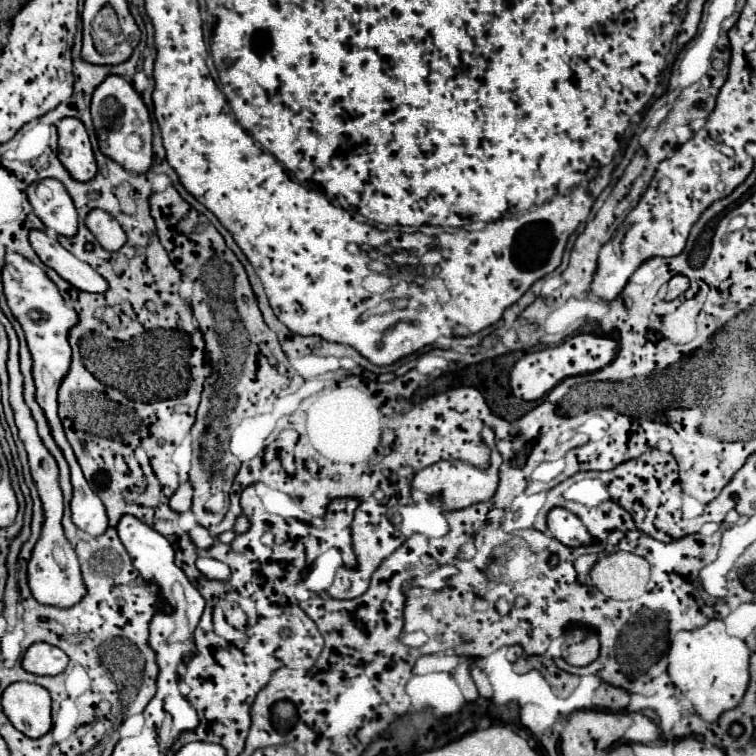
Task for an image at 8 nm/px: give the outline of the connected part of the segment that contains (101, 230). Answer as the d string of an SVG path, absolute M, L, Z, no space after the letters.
M93 209L87 215L87 229L95 235L101 247L107 251L119 251L127 241L125 231L121 229L119 221L101 209Z

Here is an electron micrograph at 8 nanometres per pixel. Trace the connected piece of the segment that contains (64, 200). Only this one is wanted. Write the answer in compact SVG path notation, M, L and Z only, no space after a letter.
M43 179L33 183L27 189L27 195L35 215L43 221L47 229L63 237L77 235L79 223L77 223L75 205L65 187L57 179Z

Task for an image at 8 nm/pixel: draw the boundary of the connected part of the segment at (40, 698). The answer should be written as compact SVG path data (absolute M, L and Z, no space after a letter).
M13 683L3 693L3 711L27 737L43 737L51 729L51 695L35 683Z

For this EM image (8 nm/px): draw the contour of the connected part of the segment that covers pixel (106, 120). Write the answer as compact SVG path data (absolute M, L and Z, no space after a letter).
M109 75L93 93L91 115L103 155L119 163L123 169L135 171L139 175L151 169L151 117L131 81L119 75Z

